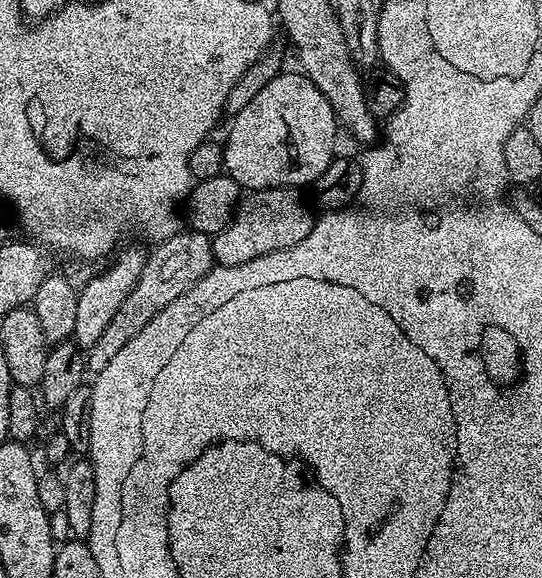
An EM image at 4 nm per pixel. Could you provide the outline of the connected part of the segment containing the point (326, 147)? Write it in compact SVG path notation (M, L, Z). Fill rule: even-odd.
M299 71L277 73L242 111L231 118L232 126L228 129L228 141L224 146L224 167L227 176L233 177L239 183L241 190L254 189L286 189L289 187L311 186L330 167L333 157L337 156L336 129L338 122L336 113L330 107L326 95L314 87L310 78Z

